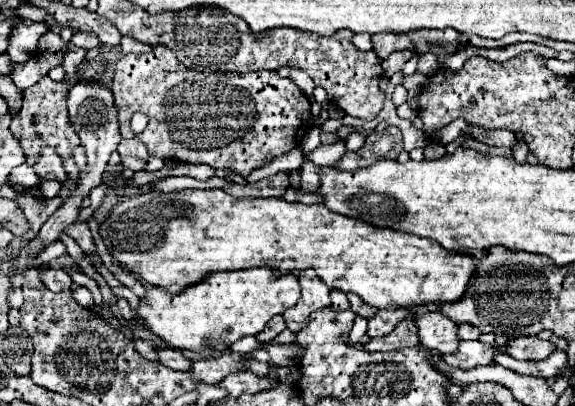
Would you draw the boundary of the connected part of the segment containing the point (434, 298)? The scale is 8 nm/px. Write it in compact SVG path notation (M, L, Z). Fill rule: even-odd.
M183 189L175 193L149 191L129 197L113 207L107 221L99 227L99 233L117 263L169 293L179 293L213 271L237 271L269 265L281 273L289 273L311 267L329 285L329 289L355 293L371 307L413 309L429 303L441 307L463 299L467 283L475 273L473 255L441 249L435 241L423 241L423 237L399 233L395 229L381 229L359 219L347 219L327 211L323 205L289 203L279 197L237 199L223 189Z

